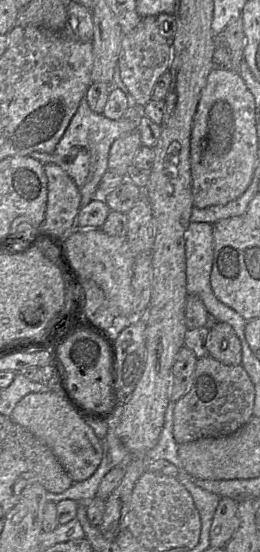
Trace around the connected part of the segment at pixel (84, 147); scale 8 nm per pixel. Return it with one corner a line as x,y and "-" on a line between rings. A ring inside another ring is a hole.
88,95
84,97
78,107
76,115
62,141
56,150
46,150
37,154
28,154
42,159
47,163
60,163
77,182
84,193
84,206
87,200
104,197
101,193
101,182
111,168
111,149
116,140
128,129
141,128
141,123
125,122
125,119
114,120
106,114
99,114
92,110

